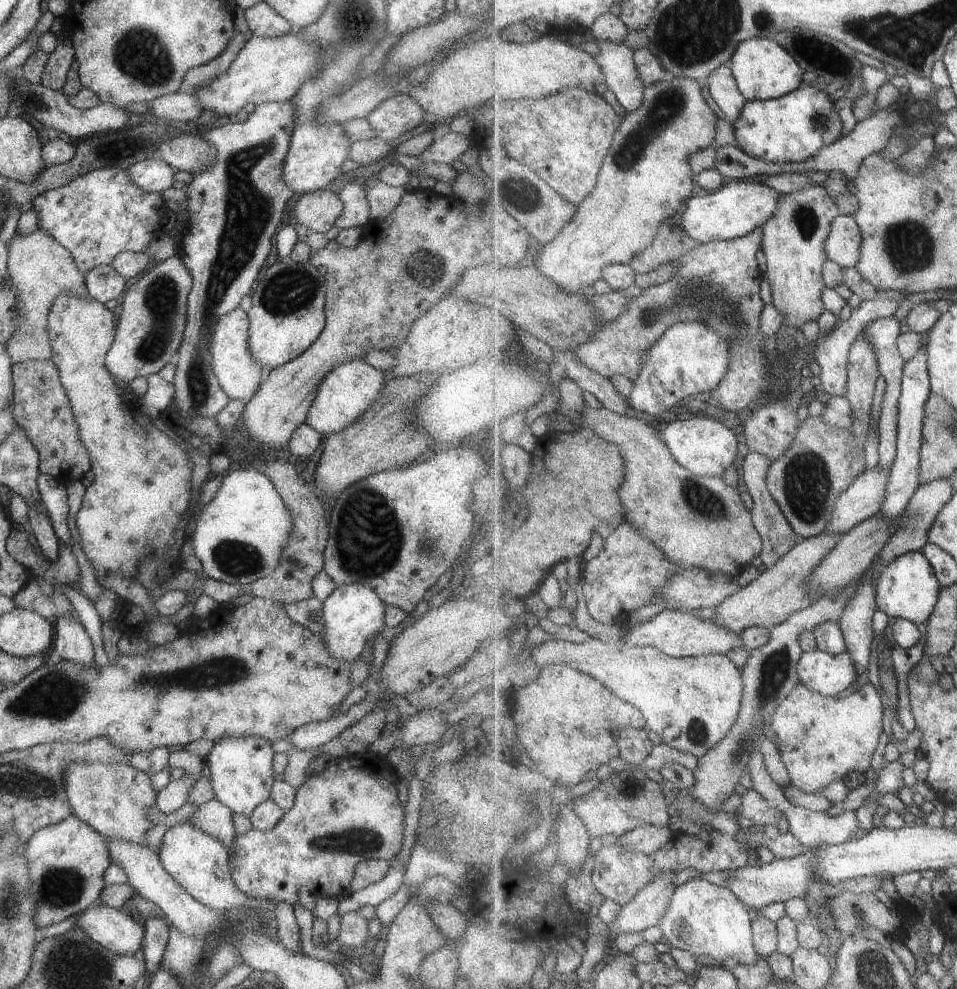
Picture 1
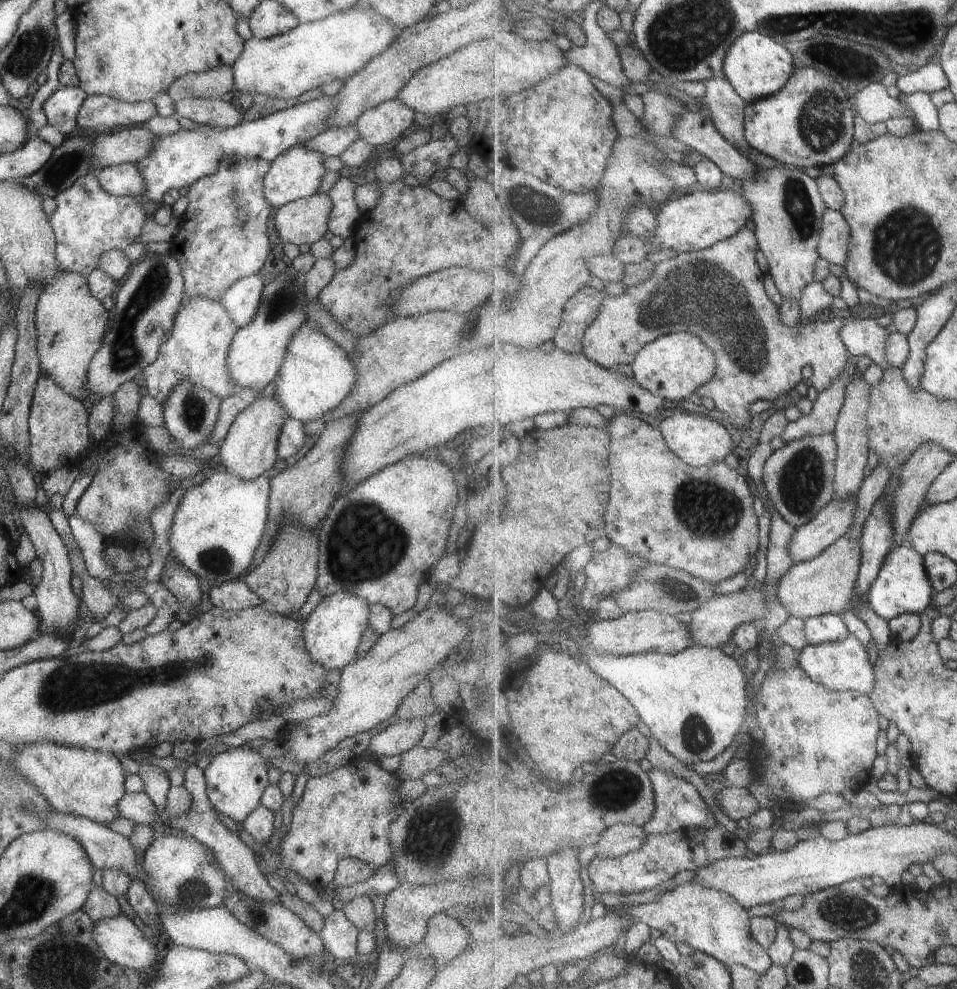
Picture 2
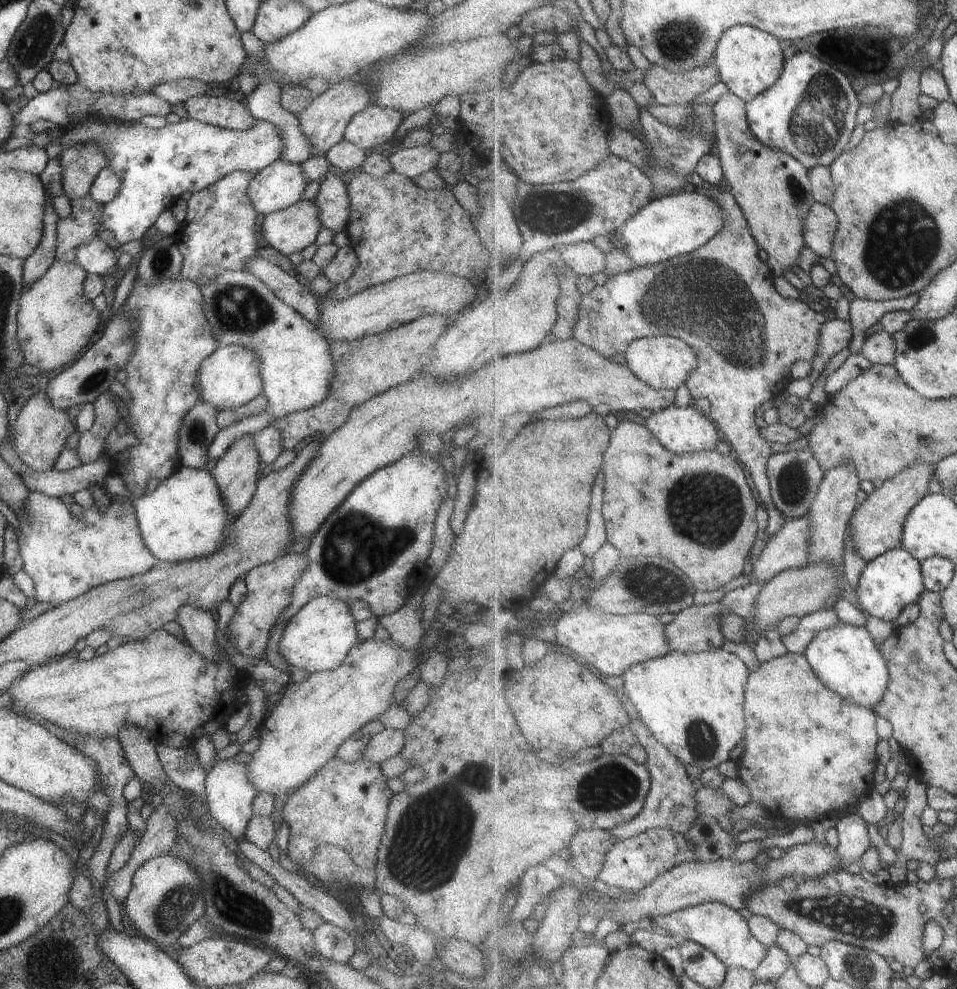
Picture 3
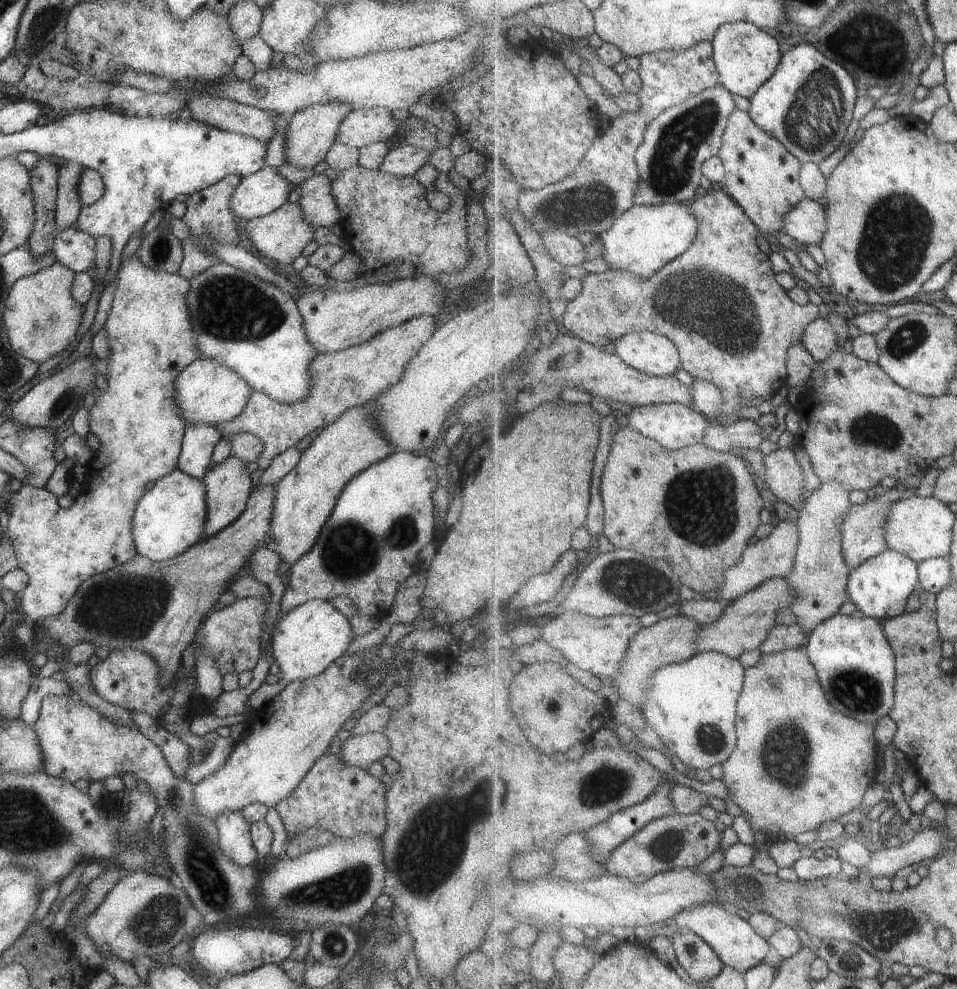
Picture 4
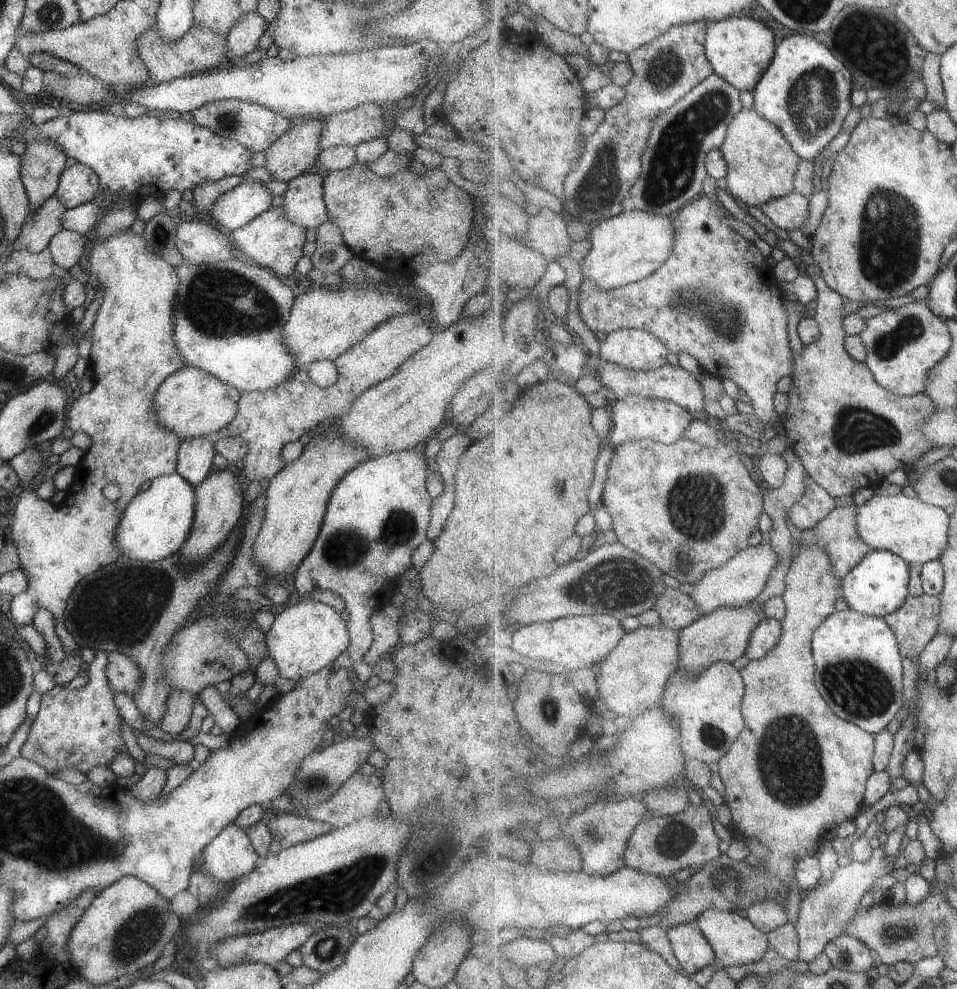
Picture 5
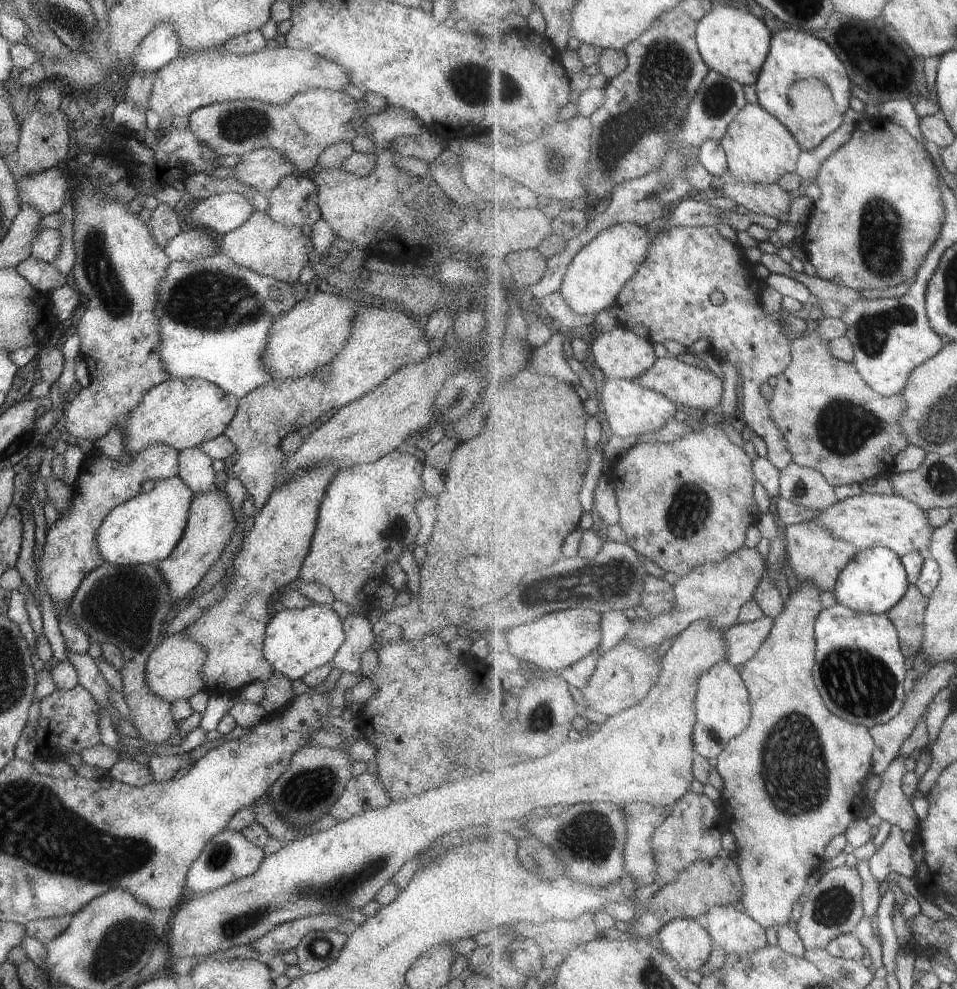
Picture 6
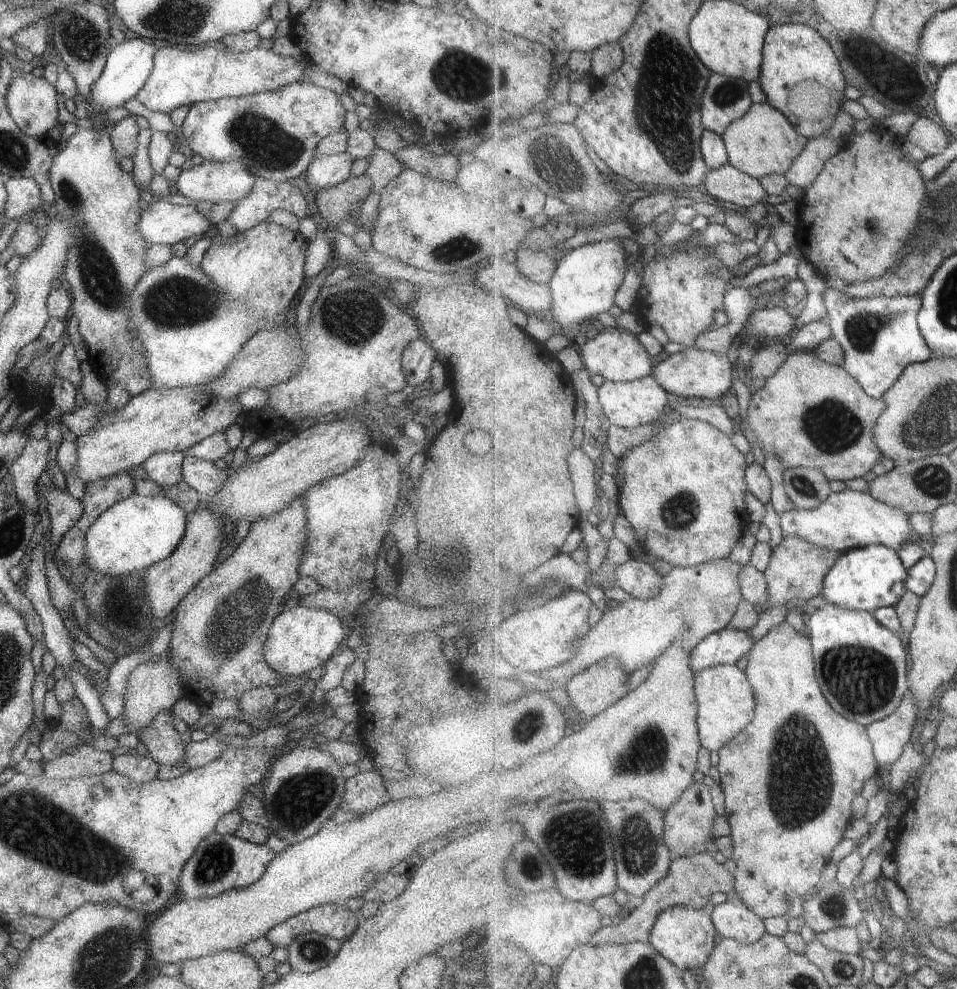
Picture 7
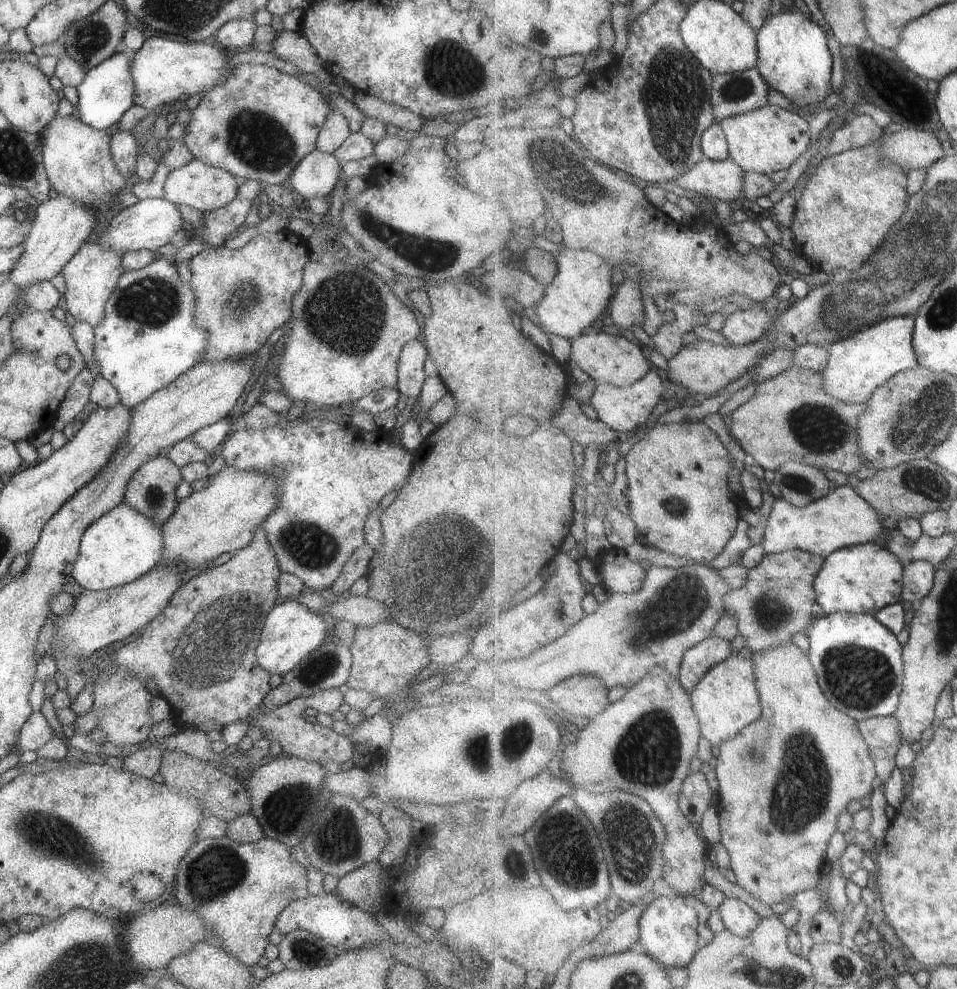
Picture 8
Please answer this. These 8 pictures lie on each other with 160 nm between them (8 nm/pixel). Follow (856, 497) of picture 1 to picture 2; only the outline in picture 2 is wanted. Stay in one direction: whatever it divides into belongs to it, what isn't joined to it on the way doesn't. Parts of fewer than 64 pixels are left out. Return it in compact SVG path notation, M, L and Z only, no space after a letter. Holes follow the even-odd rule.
M857 499L833 500L812 522L796 530L789 546L795 563L813 560L849 533L856 518Z

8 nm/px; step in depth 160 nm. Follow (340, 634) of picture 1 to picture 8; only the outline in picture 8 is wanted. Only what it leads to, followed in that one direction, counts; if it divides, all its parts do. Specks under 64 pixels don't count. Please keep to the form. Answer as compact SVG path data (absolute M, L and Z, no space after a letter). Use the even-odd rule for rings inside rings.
M279 600L272 607L272 610L269 610L269 614L267 614L265 622L263 622L259 642L255 646L255 660L257 665L270 675L276 673L281 676L299 664L326 637L325 624L319 614L309 612L299 602Z

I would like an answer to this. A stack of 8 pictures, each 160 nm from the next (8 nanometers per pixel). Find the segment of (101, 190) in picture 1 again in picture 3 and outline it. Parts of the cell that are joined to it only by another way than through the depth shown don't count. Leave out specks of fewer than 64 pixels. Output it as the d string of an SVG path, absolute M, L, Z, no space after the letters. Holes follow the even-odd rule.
M88 194L70 200L69 215L59 218L56 224L55 259L71 263L77 245L86 245L91 239L97 239L102 206Z

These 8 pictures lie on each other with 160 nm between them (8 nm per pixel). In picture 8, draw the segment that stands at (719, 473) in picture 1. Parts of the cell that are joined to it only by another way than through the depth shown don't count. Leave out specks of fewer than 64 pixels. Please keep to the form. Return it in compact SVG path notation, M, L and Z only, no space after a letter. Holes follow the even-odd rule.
M655 369L650 371L640 382L629 387L601 383L598 384L598 388L593 394L591 405L597 412L598 419L618 434L625 435L629 432L636 432L645 426L649 416L653 414L655 406L661 402L661 398L667 397L663 396L664 385Z

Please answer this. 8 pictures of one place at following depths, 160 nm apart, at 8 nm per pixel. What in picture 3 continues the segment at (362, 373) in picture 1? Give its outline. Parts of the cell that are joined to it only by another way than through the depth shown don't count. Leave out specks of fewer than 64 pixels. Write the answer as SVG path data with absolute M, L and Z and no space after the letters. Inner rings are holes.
M245 268L223 271L199 288L202 311L214 339L218 340L218 346L241 345L256 354L258 374L262 380L261 394L267 401L263 413L218 429L207 447L207 462L211 464L236 438L251 435L289 413L317 406L329 394L333 369L330 343L315 324L303 318L288 304L281 302L266 284Z

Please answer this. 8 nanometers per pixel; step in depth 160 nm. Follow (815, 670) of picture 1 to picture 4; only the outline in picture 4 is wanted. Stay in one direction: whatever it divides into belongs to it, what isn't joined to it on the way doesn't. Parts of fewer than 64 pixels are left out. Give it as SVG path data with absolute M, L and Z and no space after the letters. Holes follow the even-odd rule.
M839 613L817 625L808 639L809 658L816 666L825 694L837 710L874 725L892 712L896 704L896 654L878 619Z

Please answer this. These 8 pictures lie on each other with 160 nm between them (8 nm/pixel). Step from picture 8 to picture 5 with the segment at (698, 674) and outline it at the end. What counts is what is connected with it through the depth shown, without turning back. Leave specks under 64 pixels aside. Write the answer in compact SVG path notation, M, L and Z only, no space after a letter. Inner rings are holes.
M765 618L760 626L755 628L751 640L749 640L749 648L747 648L746 657L750 660L765 658L777 644L781 641L783 627L781 622L776 619Z

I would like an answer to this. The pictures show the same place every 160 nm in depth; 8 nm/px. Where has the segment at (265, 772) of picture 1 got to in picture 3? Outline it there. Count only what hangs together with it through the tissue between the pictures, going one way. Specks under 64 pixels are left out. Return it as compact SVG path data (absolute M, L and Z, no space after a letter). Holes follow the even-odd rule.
M224 759L215 763L204 778L204 795L206 806L211 817L229 833L229 836L237 843L239 837L244 836L245 825L252 817L252 800L256 790L248 783L246 766L243 763Z

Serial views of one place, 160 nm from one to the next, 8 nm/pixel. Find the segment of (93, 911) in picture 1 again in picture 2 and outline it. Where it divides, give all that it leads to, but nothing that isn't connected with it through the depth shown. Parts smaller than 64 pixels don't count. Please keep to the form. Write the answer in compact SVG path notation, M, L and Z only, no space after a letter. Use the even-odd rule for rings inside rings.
M122 915L101 918L92 926L93 942L107 962L138 973L156 962L155 946L129 918Z

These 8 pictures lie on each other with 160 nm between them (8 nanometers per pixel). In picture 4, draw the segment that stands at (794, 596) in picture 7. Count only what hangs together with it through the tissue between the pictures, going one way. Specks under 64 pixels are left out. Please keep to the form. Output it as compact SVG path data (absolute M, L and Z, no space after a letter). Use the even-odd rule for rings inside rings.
M897 482L895 487L890 487L880 495L875 495L873 498L867 498L865 503L853 505L846 514L843 521L842 530L842 547L844 550L844 559L851 569L856 569L865 561L875 558L883 554L888 549L888 542L884 537L885 524L888 522L892 508L905 499L915 497L917 487L905 485Z

